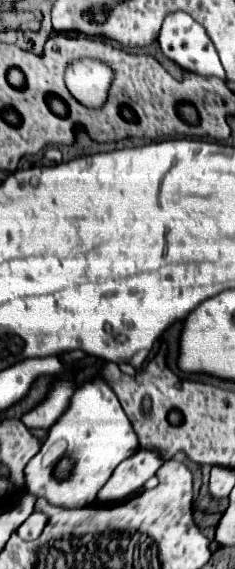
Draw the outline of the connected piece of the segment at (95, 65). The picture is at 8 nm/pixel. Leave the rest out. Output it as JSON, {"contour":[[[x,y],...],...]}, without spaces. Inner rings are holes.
{"contour":[[[78,60],[66,70],[66,86],[76,100],[88,108],[100,108],[106,102],[112,84],[112,70],[98,60]]]}

